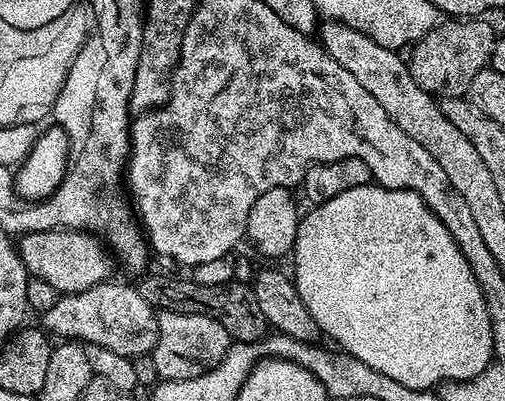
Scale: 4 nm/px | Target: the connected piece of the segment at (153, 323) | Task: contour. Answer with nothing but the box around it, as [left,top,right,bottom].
[42,281,158,360]

